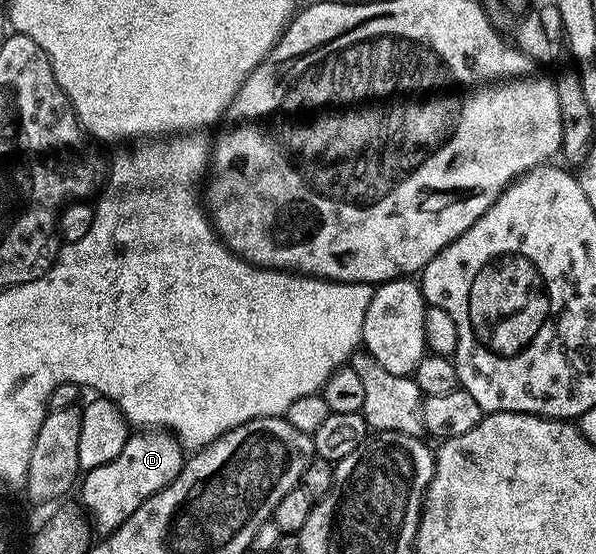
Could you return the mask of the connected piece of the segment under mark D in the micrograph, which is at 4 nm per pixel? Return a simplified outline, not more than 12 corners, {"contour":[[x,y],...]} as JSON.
{"contour":[[135,431],[86,470],[83,501],[114,531],[183,470],[167,431]]}

